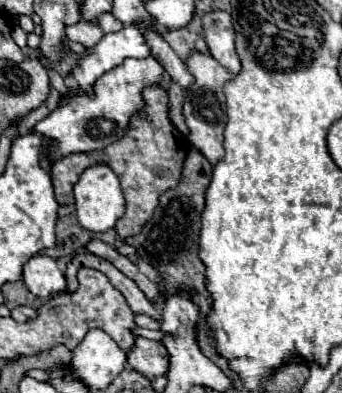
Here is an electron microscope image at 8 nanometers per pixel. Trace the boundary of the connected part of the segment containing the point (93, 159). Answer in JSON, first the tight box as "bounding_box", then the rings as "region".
{"bounding_box":[51,153,97,205],"region":[[[73,153],[53,163],[51,167],[51,181],[55,189],[55,199],[59,205],[73,203],[73,185],[77,183],[79,175],[97,163],[97,153]]]}

